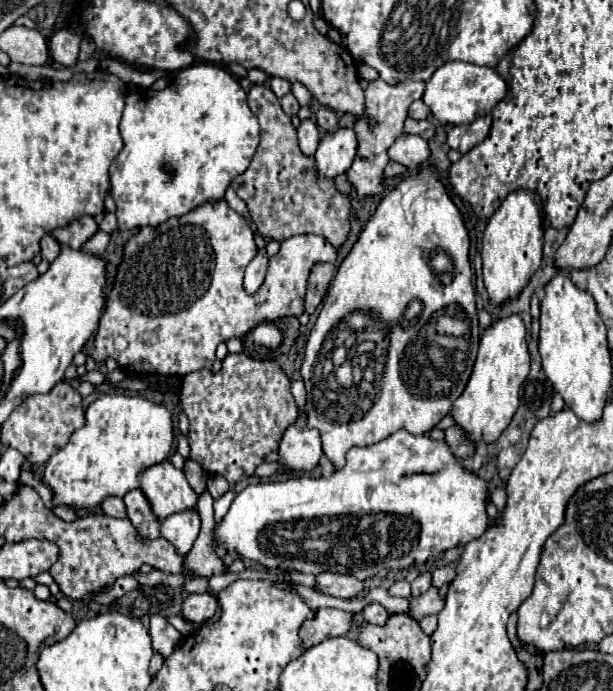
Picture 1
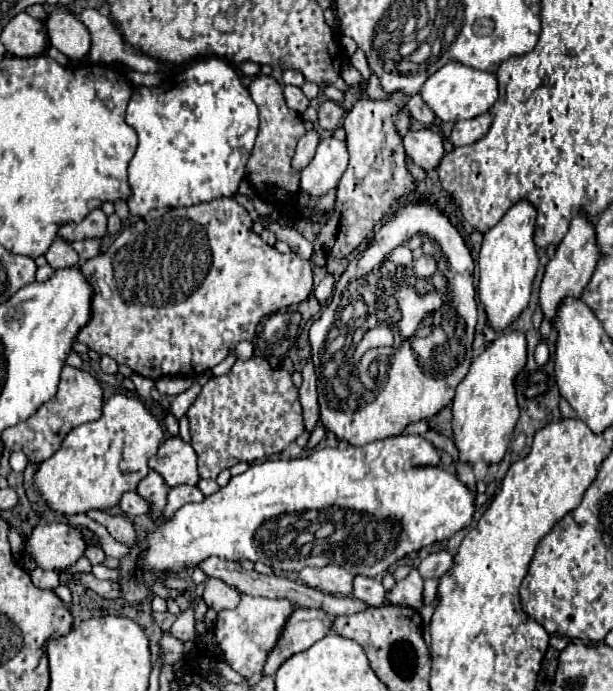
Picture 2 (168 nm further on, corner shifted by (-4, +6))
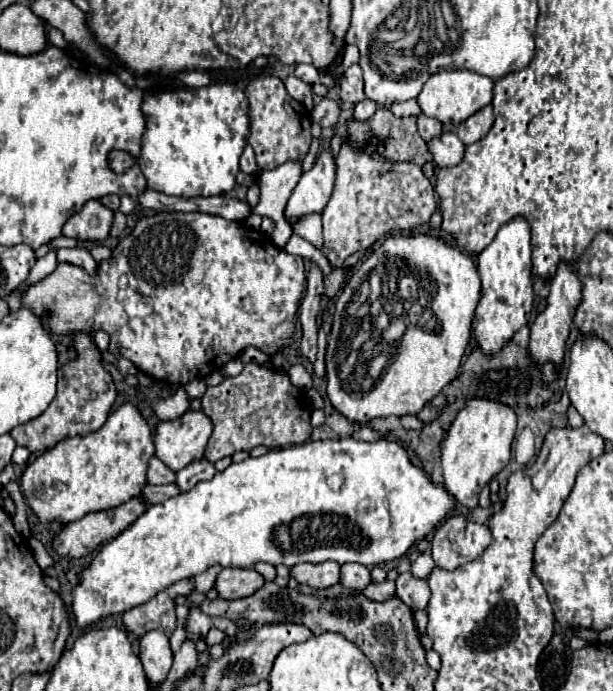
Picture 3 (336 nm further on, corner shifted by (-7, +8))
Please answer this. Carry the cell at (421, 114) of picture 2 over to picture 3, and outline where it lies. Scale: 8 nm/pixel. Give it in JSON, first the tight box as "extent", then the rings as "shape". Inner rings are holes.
{"extent":[417,114,443,140],"shape":[[[425,114],[417,116],[417,130],[419,130],[419,136],[423,140],[431,140],[431,138],[435,138],[443,132],[441,122],[437,118],[431,118],[431,116],[425,116]]]}

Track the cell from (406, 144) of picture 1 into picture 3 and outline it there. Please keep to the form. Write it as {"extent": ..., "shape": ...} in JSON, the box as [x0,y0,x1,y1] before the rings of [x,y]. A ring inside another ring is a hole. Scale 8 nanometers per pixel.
{"extent":[427,132,465,168],"shape":[[[443,132],[439,138],[433,138],[431,142],[427,142],[427,148],[439,168],[457,166],[465,152],[465,144],[453,132]]]}

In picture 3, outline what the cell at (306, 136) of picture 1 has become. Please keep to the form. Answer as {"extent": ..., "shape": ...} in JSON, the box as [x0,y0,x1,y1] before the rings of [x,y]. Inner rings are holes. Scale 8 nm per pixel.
{"extent":[253,160,301,248],"shape":[[[291,160],[285,162],[269,172],[263,172],[257,178],[257,184],[261,188],[261,200],[259,204],[253,208],[253,214],[259,216],[267,216],[275,222],[275,232],[273,232],[273,240],[279,248],[285,248],[287,240],[291,238],[291,226],[285,222],[283,210],[287,204],[287,198],[291,196],[291,192],[295,190],[299,178],[301,178],[301,160]]]}

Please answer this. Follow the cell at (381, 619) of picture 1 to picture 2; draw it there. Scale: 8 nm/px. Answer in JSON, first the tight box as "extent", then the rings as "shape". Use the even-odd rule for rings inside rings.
{"extent":[354,576,384,606],"shape":[[[356,576],[354,578],[354,598],[364,600],[370,606],[384,606],[384,586],[380,580],[376,578],[368,578],[368,576]]]}

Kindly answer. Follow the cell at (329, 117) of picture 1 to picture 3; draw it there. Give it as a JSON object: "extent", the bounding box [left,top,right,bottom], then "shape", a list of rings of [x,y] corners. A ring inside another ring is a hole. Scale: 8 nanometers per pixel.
{"extent":[311,98,339,128],"shape":[[[321,98],[321,102],[313,108],[311,120],[321,124],[321,128],[333,128],[339,120],[339,104],[331,98]]]}

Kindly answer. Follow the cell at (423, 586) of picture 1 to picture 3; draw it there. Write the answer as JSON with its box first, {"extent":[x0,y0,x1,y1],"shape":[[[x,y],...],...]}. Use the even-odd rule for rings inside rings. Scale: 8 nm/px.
{"extent":[433,516,491,570],"shape":[[[463,516],[447,518],[433,536],[433,560],[443,570],[457,570],[475,560],[491,544],[485,524],[473,524]]]}

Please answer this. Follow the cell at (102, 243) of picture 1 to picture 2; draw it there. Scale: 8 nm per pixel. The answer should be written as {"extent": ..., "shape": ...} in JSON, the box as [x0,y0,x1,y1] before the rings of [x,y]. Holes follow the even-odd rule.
{"extent":[72,240,100,262],"shape":[[[80,240],[72,242],[72,248],[80,254],[80,262],[86,262],[100,254],[100,240]]]}

